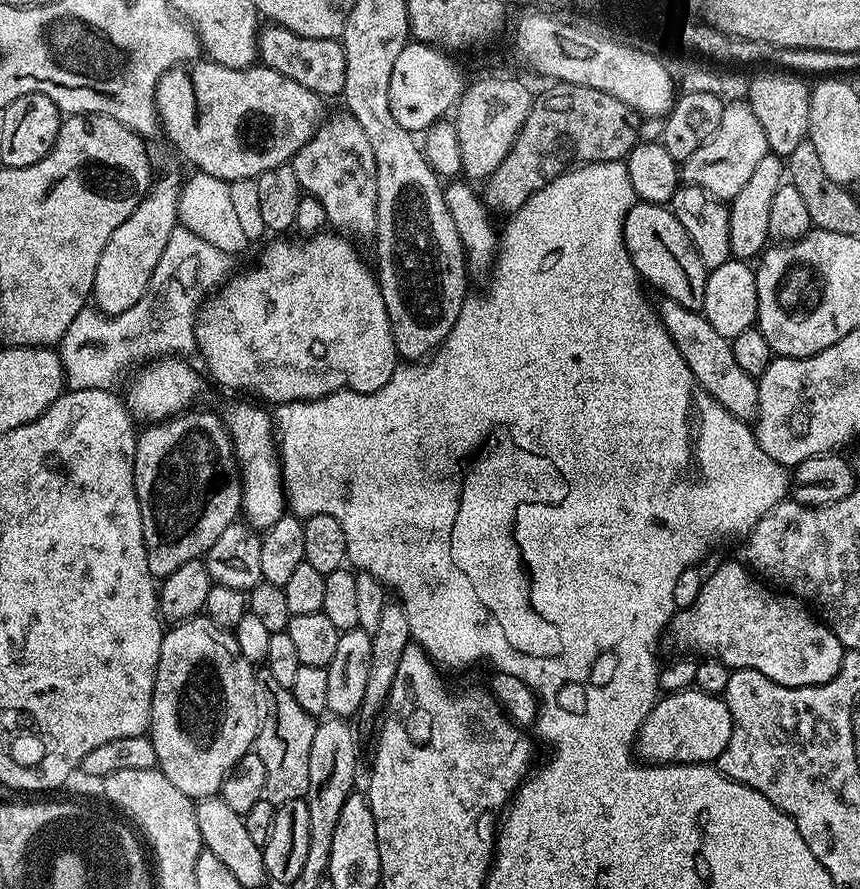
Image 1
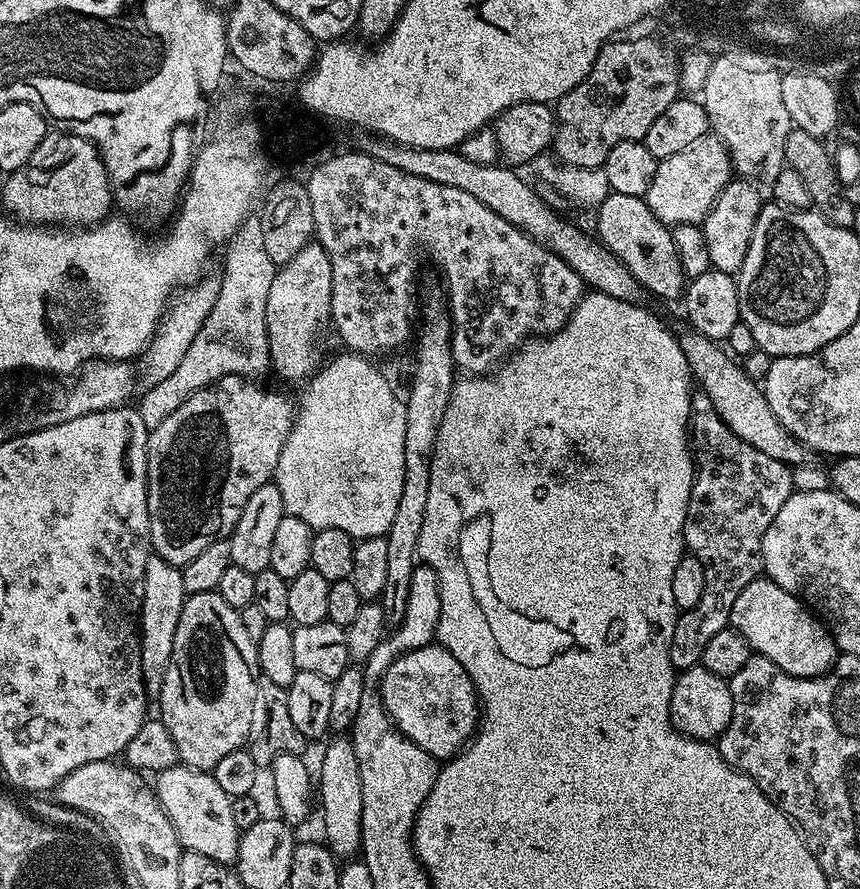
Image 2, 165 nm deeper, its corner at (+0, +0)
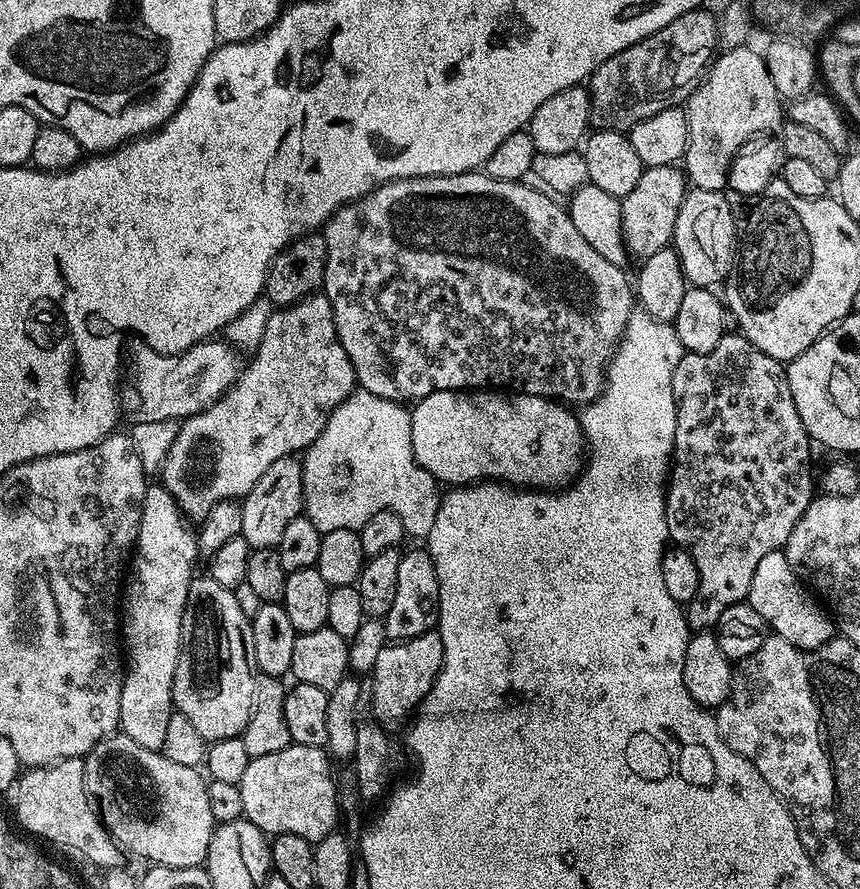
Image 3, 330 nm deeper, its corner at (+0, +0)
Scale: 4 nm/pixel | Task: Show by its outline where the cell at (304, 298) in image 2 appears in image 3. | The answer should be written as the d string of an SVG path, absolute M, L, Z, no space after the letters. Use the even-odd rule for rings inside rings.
M313 294L299 300L297 304L289 304L280 306L273 311L267 320L263 321L262 331L260 333L260 344L251 353L252 361L247 361L246 367L241 371L238 379L236 379L225 392L220 395L210 407L202 410L193 416L187 416L186 419L179 421L176 428L176 437L174 438L174 446L170 446L170 454L166 454L166 462L161 466L158 476L162 481L164 488L174 498L174 502L178 502L180 513L189 521L199 522L210 514L210 510L214 510L214 506L218 506L218 502L223 500L239 501L248 495L250 490L254 490L254 482L258 482L258 478L262 478L262 474L266 474L266 469L273 462L278 462L278 458L286 458L287 456L296 456L303 453L307 448L316 441L318 434L322 434L322 430L326 426L326 422L330 418L330 414L335 408L346 399L351 392L357 391L358 385L356 375L354 374L354 366L350 362L350 358L346 354L346 350L342 350L342 342L336 333L336 323L334 322L334 314L332 313L332 303L328 301L328 297L323 294Z

